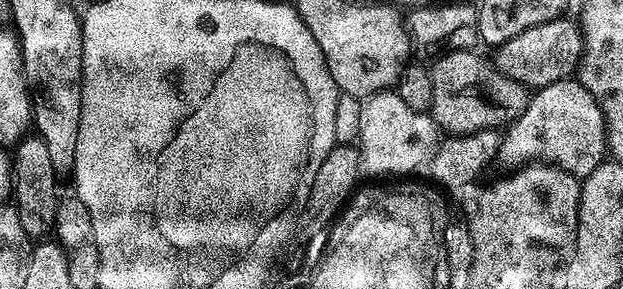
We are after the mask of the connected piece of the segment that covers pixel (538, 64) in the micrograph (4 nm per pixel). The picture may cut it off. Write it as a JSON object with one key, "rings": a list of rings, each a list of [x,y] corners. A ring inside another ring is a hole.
{"rings":[[[563,17],[545,22],[544,25],[533,26],[499,44],[495,48],[494,60],[497,71],[518,84],[525,85],[527,89],[547,87],[556,80],[569,76],[577,68],[583,53],[581,28],[569,19]]]}

